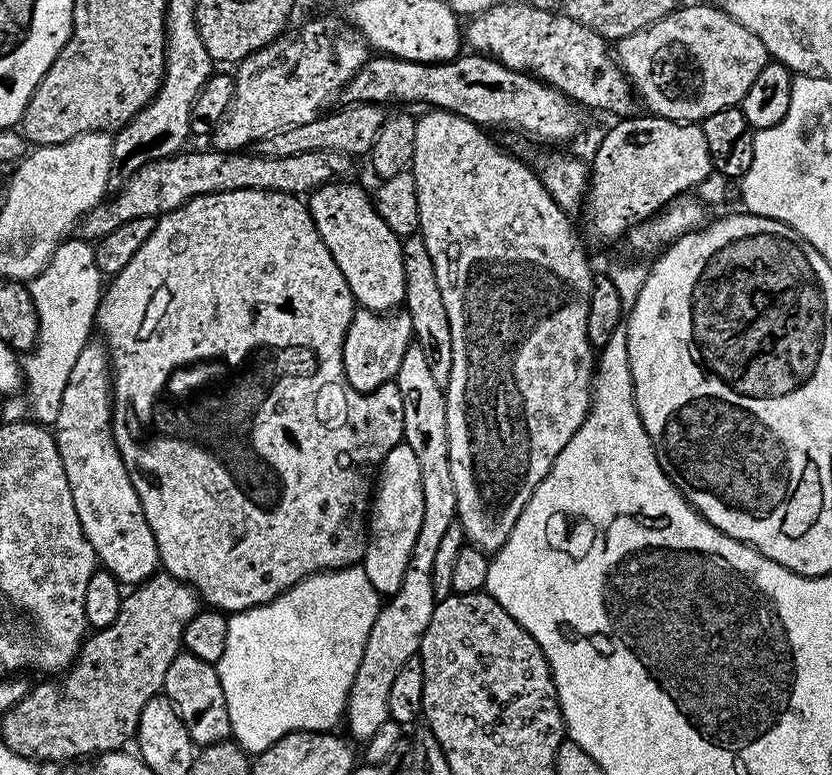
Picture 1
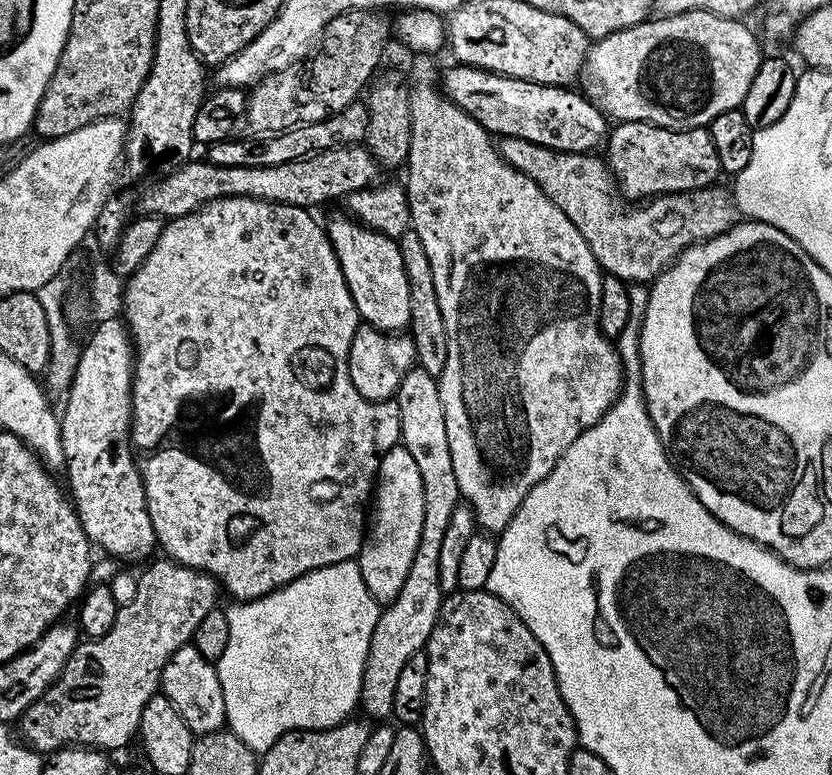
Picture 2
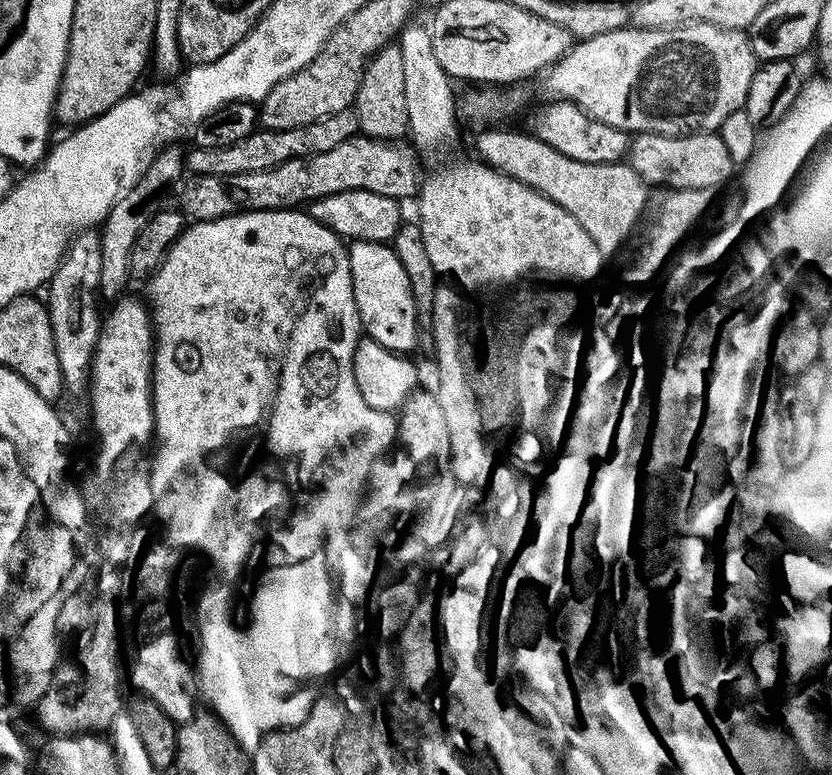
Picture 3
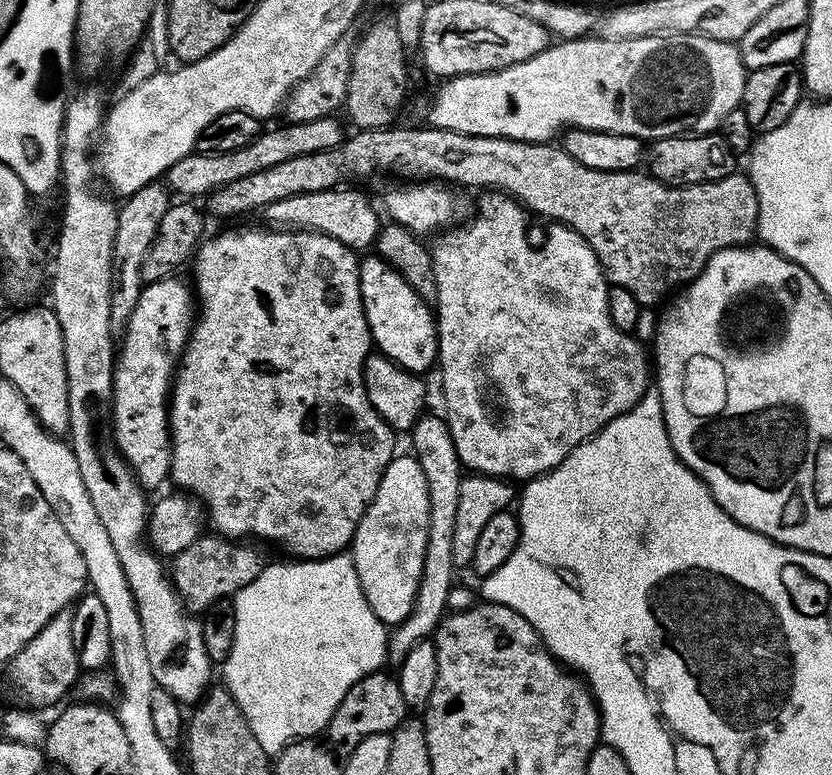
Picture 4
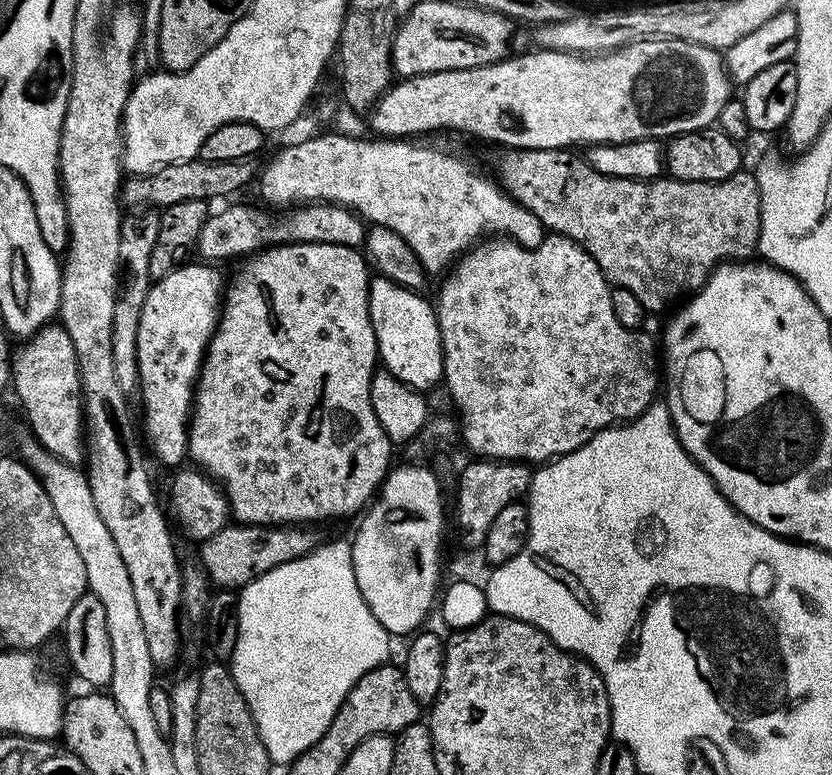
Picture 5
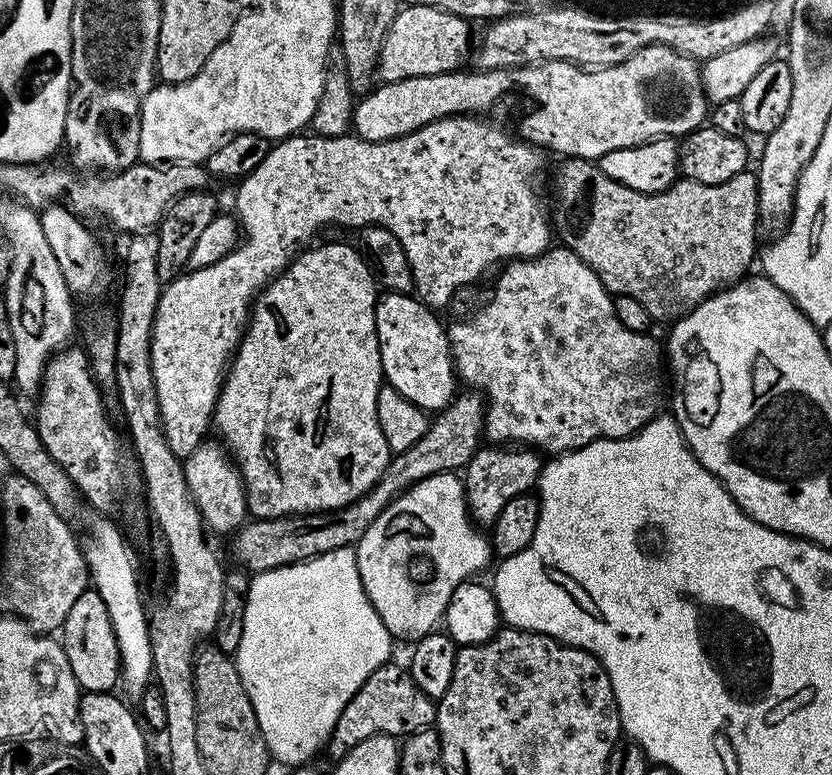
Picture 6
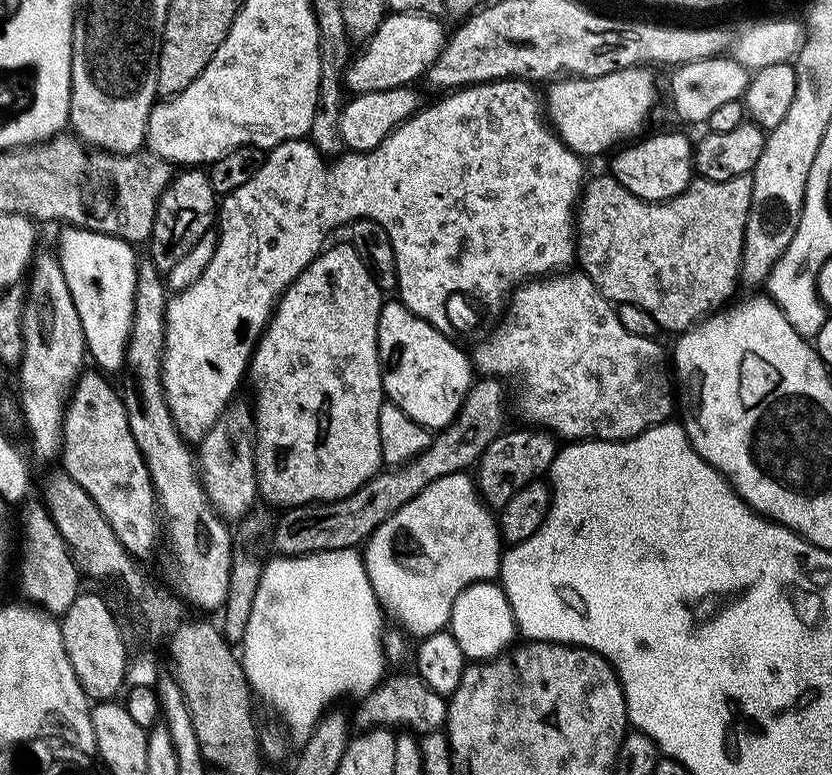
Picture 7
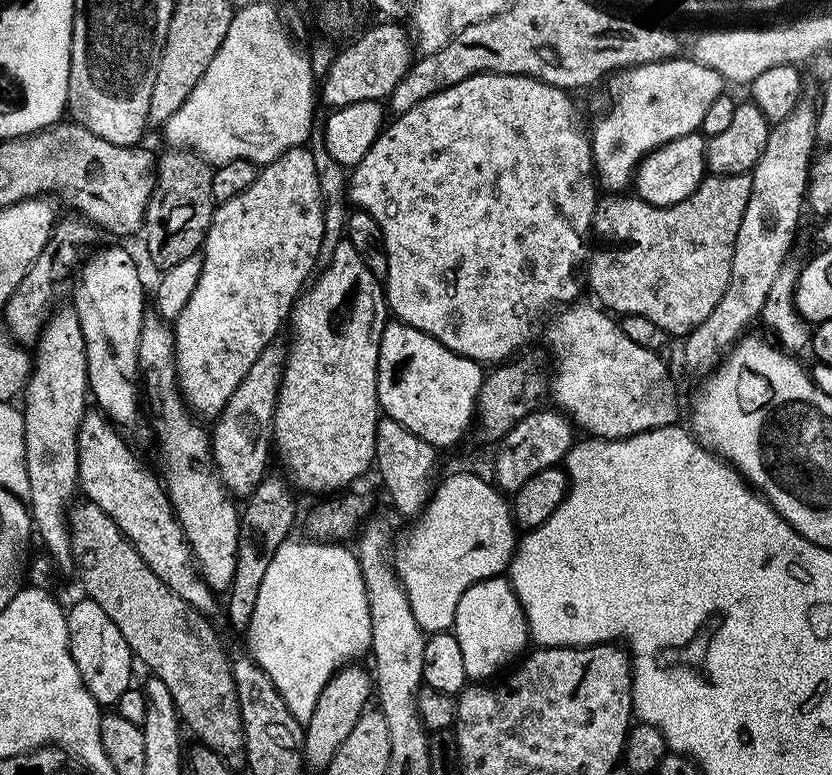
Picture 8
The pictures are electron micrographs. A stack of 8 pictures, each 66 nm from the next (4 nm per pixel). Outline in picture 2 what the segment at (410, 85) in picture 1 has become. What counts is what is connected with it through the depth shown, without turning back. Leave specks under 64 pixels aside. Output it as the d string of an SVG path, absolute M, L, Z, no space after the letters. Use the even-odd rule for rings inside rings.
M453 63L451 67L439 77L439 87L454 106L470 114L493 137L526 138L526 142L538 142L538 146L550 146L550 150L589 154L607 141L609 117L587 95L579 96L571 87L510 78L469 64Z

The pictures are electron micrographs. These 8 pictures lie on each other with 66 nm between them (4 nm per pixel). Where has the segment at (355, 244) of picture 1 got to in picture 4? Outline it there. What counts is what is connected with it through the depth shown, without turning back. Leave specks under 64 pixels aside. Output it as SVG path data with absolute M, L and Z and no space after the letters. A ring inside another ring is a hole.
M369 256L359 261L358 282L362 294L362 306L366 314L372 343L379 355L389 356L398 366L408 372L424 374L428 367L438 360L438 341L436 339L436 317L433 309L415 292L381 256Z

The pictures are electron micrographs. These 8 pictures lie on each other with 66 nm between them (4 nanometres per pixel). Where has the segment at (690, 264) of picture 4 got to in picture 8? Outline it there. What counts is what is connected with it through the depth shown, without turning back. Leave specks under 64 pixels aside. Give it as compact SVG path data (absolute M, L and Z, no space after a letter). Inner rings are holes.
M734 174L733 176L714 176L705 175L703 182L682 202L674 206L659 208L653 204L647 204L635 194L608 194L597 203L596 216L592 220L592 231L594 233L594 251L586 261L586 284L592 287L595 303L599 307L612 314L629 316L630 314L642 314L642 318L650 318L662 330L668 332L669 337L687 337L688 333L693 332L699 324L706 322L710 314L714 311L714 306L722 302L722 294L726 294L726 286L730 282L730 266L734 262L734 242L738 238L738 230L742 226L742 214L746 214L746 202L750 202L750 186L752 177L748 174Z

